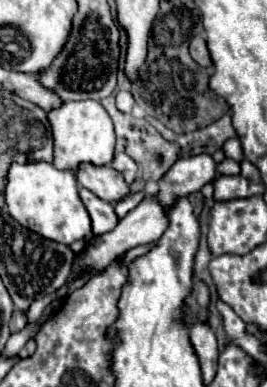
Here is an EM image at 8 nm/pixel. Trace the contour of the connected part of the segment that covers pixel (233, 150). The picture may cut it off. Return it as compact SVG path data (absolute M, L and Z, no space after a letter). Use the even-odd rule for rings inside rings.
M238 138L226 140L226 144L224 144L224 154L226 154L228 158L236 160L236 162L244 160L244 154L242 154L242 148L240 148L240 140L238 140Z

